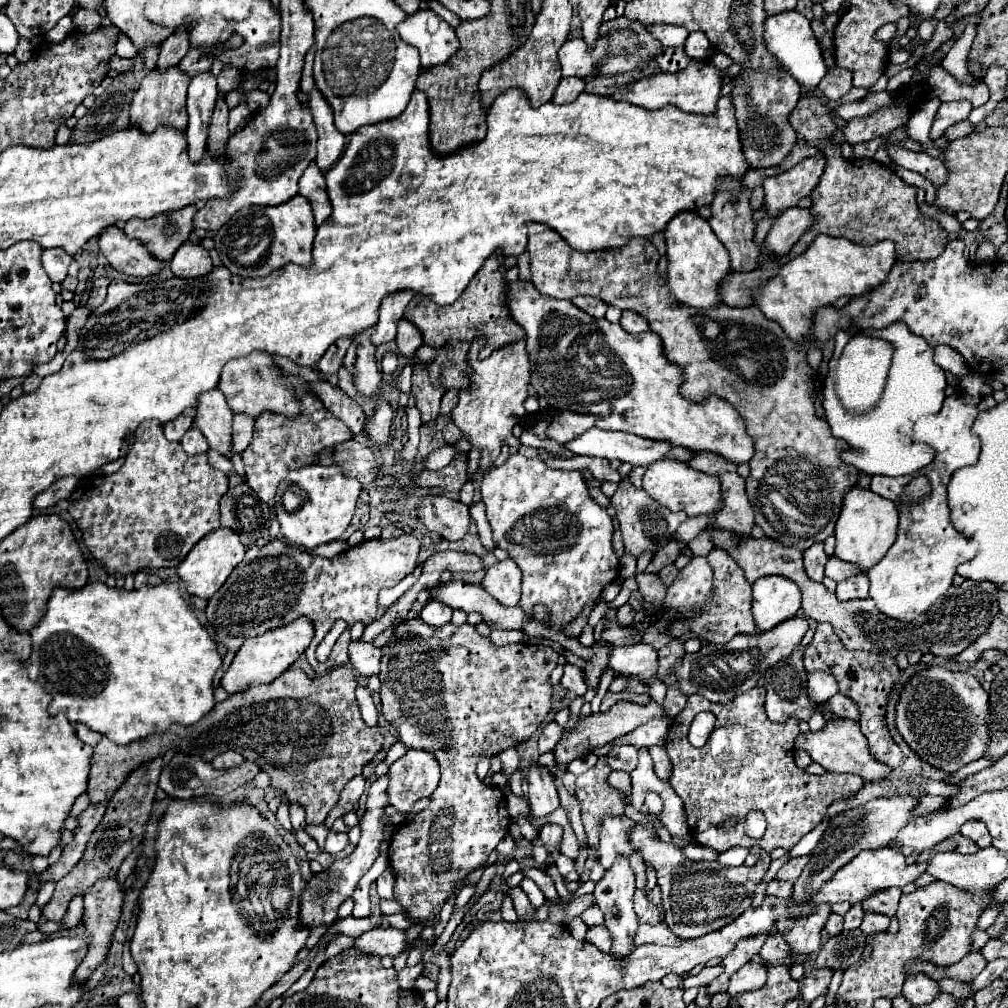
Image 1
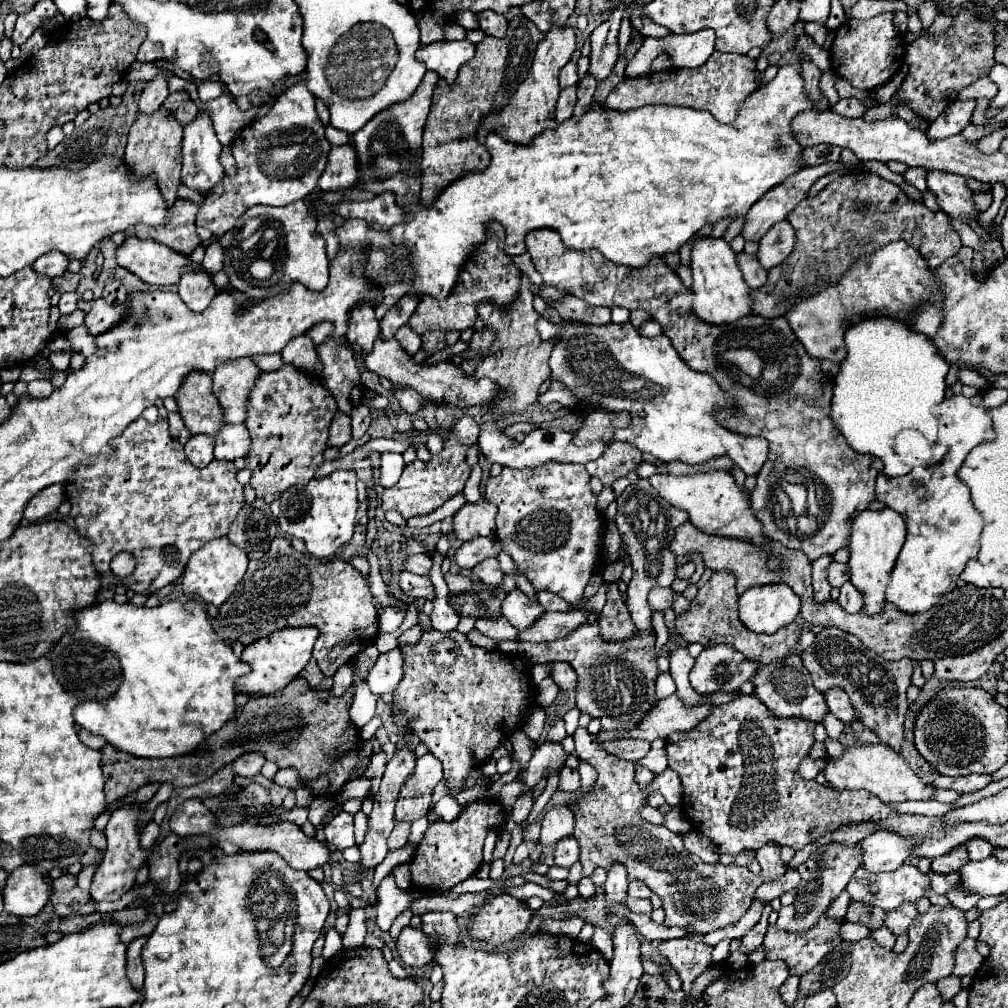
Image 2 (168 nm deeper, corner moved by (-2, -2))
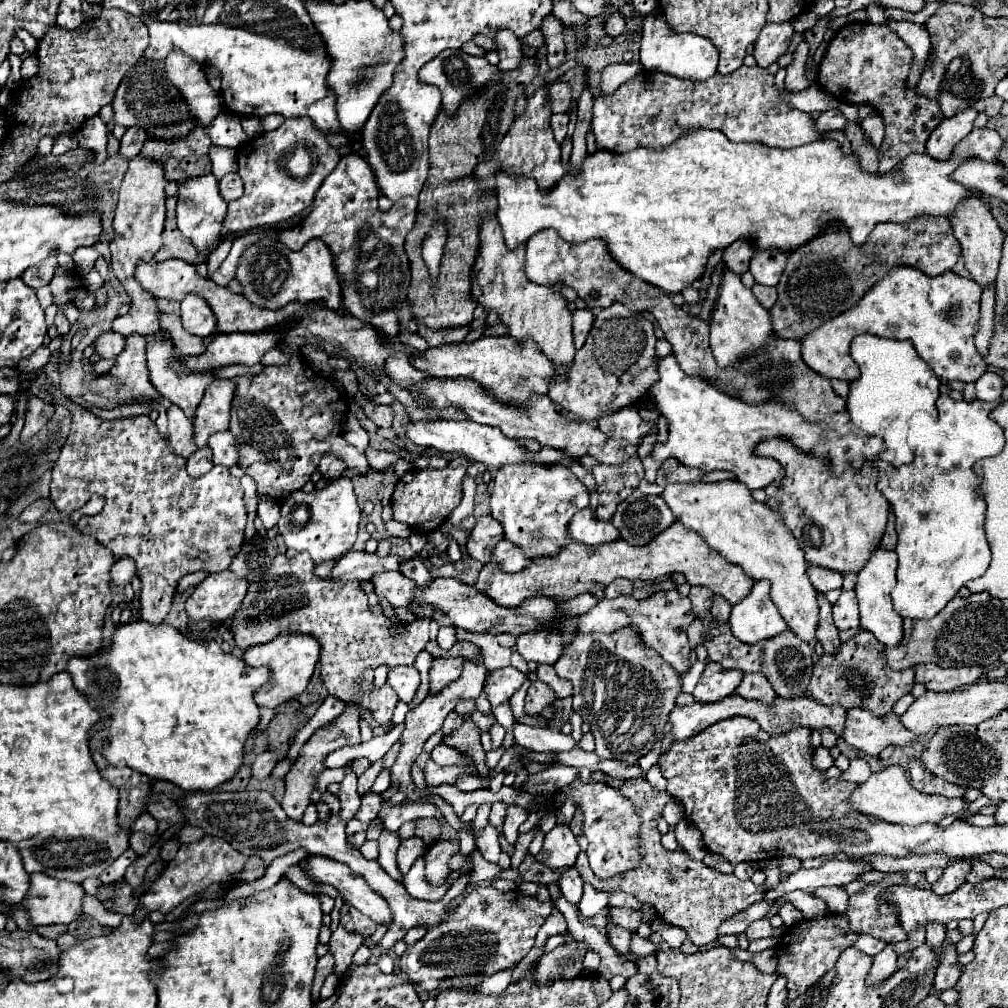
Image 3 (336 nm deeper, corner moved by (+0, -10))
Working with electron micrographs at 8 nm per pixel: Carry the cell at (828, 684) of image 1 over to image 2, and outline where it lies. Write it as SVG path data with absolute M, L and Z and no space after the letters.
M833 688L831 692L827 692L825 700L827 700L827 706L829 706L831 714L835 714L843 724L851 726L859 718L857 712L853 710L853 704L851 704L849 696L841 688Z

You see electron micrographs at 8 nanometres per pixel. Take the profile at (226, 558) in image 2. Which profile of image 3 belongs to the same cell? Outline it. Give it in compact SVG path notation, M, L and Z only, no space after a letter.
M231 570L207 574L207 578L201 584L197 584L193 594L187 598L185 612L191 622L225 622L239 608L245 592L247 578L237 578Z

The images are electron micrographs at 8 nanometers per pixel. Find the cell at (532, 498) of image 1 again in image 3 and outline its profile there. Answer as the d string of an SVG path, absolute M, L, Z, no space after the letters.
M511 464L495 474L489 506L491 516L501 522L505 538L517 544L527 558L555 558L571 542L567 536L571 516L589 508L589 490L569 468Z

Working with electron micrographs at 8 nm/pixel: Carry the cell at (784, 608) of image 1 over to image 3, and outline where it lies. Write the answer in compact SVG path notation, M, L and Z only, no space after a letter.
M767 580L755 582L749 596L733 606L729 624L733 636L745 644L757 644L759 640L773 638L787 630L785 620L769 598Z

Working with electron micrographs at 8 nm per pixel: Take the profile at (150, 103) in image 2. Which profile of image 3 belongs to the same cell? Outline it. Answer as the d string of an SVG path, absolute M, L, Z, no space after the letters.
M139 126L127 128L127 132L121 138L121 154L127 156L127 158L137 156L141 152L141 148L143 148L145 138L147 138L147 130L145 128L139 128Z

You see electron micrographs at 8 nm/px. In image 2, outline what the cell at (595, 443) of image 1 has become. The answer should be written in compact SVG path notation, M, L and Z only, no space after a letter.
M489 420L489 422L483 422L481 428L479 428L479 438L477 438L477 444L479 444L479 452L493 464L501 464L501 466L509 466L509 468L535 468L535 466L541 466L545 462L561 462L561 464L567 464L567 462L577 462L577 464L587 464L591 460L597 460L605 446L607 444L587 444L587 446L575 446L571 442L571 434L565 432L565 430L559 430L559 428L537 428L533 430L531 434L525 436L523 442L517 442L509 436L505 436L503 428L497 426L495 420Z

